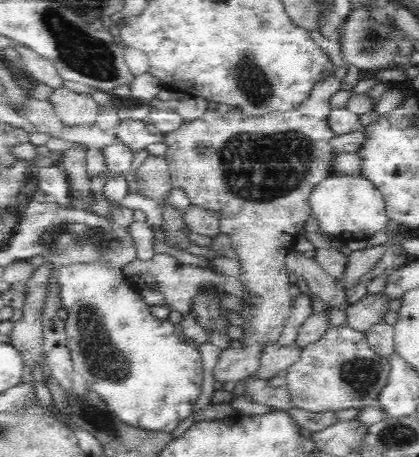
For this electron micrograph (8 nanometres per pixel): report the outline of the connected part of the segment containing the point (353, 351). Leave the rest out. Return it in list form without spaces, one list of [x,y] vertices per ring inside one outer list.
[[[343,325],[327,329],[315,344],[302,349],[301,358],[287,368],[285,379],[296,408],[321,413],[372,406],[387,384],[389,373],[390,363],[371,352],[365,333]]]

